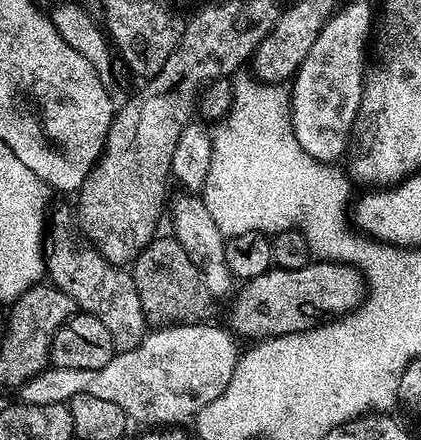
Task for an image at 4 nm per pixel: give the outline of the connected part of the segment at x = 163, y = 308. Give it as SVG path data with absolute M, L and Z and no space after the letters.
M155 236L150 245L144 247L144 251L140 251L140 255L132 263L136 291L140 295L140 307L144 307L144 315L146 316L147 322L154 327L192 325L201 322L205 318L202 316L209 311L210 304L212 304L212 298L208 288L201 279L200 271L196 269L195 263L192 263L188 259L188 254L181 247L180 243L173 236L162 236Z

